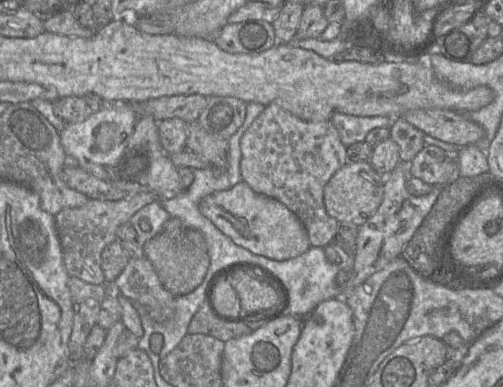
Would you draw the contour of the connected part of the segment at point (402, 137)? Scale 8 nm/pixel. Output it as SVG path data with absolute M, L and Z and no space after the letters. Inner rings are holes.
M401 116L394 118L389 129L389 137L399 146L401 161L411 162L414 156L425 146L424 133Z

